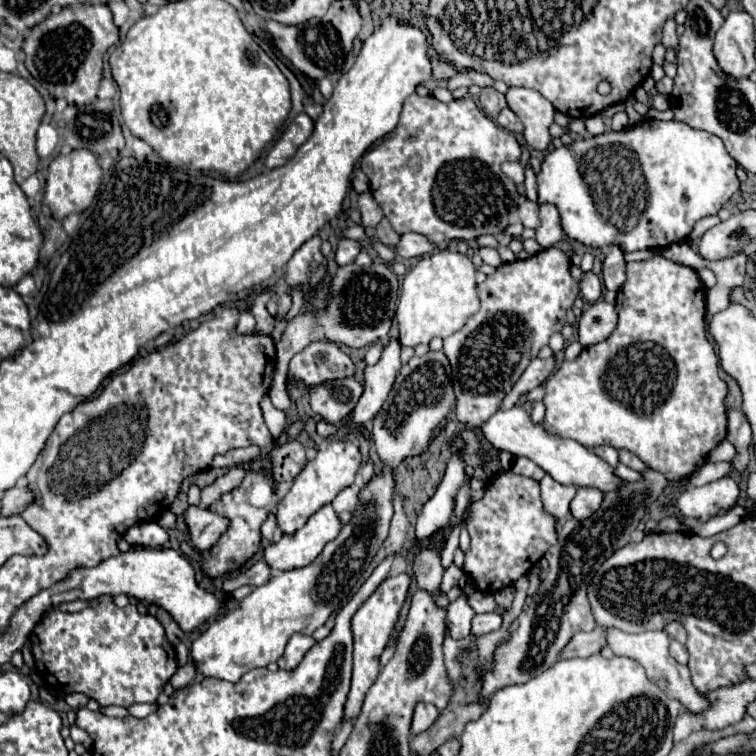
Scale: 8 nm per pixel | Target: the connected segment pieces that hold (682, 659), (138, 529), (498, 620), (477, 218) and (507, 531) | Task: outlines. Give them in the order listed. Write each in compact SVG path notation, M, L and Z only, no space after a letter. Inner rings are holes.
M670 636L670 654L672 654L672 658L678 660L680 664L686 664L686 662L688 662L688 650L686 650L686 646L680 644L678 640L674 640L672 636Z
M142 522L132 526L126 534L124 540L130 546L144 546L144 548L158 548L168 542L168 532L156 524L156 522Z
M488 612L488 614L476 614L472 620L472 634L474 636L482 636L482 634L490 634L494 630L498 630L502 626L502 616Z
M412 94L404 100L396 130L362 156L360 168L370 180L374 200L398 234L418 232L432 244L442 244L446 240L470 242L484 234L498 234L506 230L510 214L518 208L520 194L516 184L500 170L500 166L504 162L518 162L520 154L516 136L494 124L472 98L460 98L444 104L434 96L422 98Z
M506 470L490 480L484 498L470 506L468 532L472 544L464 560L464 572L480 592L494 594L528 574L546 550L556 544L556 518L544 510L540 484L534 478Z

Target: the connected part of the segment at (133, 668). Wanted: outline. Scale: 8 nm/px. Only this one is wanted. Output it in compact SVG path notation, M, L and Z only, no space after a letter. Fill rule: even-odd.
M109 595L100 596L96 606L88 606L80 612L62 612L50 608L42 616L42 620L34 626L30 642L36 660L36 670L48 682L48 686L52 686L62 696L72 692L82 692L88 698L98 700L102 706L116 704L128 708L136 702L156 702L164 684L178 670L176 652L172 644L168 644L162 624L150 614L142 616L136 610L136 606L118 608L113 597ZM104 632L108 632L108 656L104 656Z

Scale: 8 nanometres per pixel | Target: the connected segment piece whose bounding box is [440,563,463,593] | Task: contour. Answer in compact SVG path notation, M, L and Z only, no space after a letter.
M453 563L451 566L445 569L442 583L440 586L441 590L444 593L448 593L453 586L458 585L458 581L462 575L463 575L462 569L458 568Z

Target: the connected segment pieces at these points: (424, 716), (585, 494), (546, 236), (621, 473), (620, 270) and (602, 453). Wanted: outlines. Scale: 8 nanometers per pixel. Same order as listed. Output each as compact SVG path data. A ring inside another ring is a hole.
M418 704L414 708L414 718L412 718L412 726L410 726L412 734L420 734L420 732L428 730L436 718L438 718L438 710L434 704Z
M578 488L574 500L570 502L570 512L576 520L584 520L588 516L592 516L592 512L596 512L602 504L602 492L598 488Z
M542 204L540 206L540 220L542 220L542 224L540 224L540 228L536 228L536 240L544 248L558 244L564 238L558 208L554 204Z
M618 464L618 466L614 468L614 474L616 474L620 480L626 480L626 482L640 480L640 474L638 474L636 470L632 470L632 468L628 468L628 466L624 466L624 464Z
M610 246L608 248L608 256L604 260L604 268L602 268L602 278L604 278L604 286L608 290L620 290L620 286L626 280L626 260L624 260L624 252L618 246Z
M594 446L592 452L596 452L604 462L608 462L610 466L618 464L618 452L612 446Z

